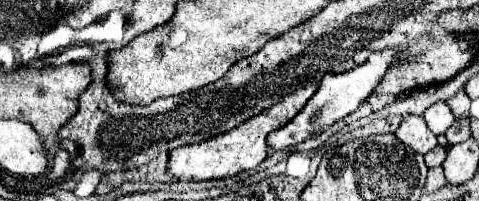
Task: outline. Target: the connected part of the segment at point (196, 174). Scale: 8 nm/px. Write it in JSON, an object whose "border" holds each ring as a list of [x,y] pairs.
{"border":[[[315,85],[301,87],[299,91],[283,97],[275,107],[271,107],[271,111],[263,111],[263,115],[249,119],[247,123],[239,125],[235,131],[229,131],[227,135],[219,135],[215,139],[197,145],[185,145],[181,149],[175,149],[173,153],[169,153],[167,175],[175,177],[177,181],[207,181],[207,179],[227,179],[227,177],[235,177],[241,171],[255,169],[267,157],[265,137],[271,131],[285,127],[305,107],[305,103],[313,97],[315,91],[317,91]]]}

